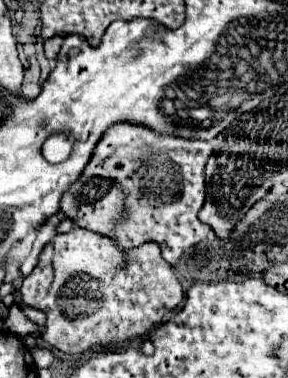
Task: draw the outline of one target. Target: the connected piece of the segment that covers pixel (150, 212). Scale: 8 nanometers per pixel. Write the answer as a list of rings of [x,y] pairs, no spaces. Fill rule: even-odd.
[[[113,126],[97,144],[81,178],[63,194],[61,210],[71,216],[77,226],[107,234],[123,248],[133,248],[139,242],[159,242],[163,258],[175,266],[185,250],[199,244],[211,230],[197,218],[205,200],[203,170],[211,154],[213,148],[209,142],[159,136],[139,126]],[[135,158],[139,158],[139,192],[119,190],[117,184],[113,192],[103,192],[103,182],[125,182],[125,176],[133,176]],[[153,160],[159,168],[153,166]],[[103,168],[109,176],[103,176]]]

